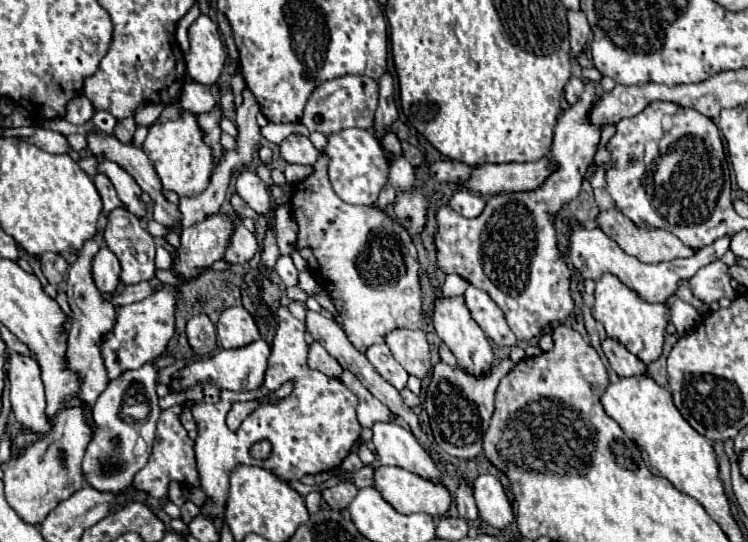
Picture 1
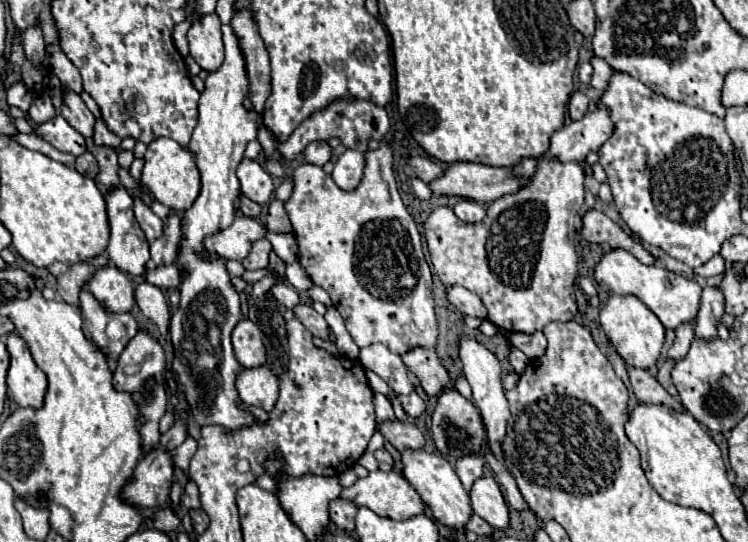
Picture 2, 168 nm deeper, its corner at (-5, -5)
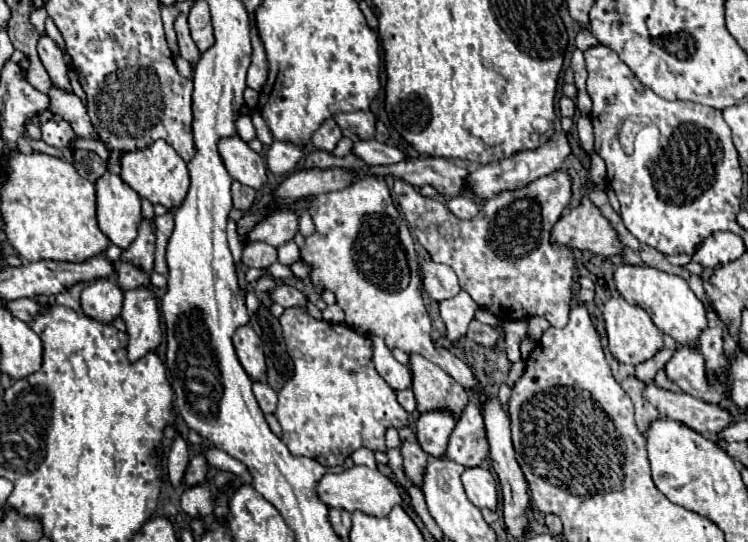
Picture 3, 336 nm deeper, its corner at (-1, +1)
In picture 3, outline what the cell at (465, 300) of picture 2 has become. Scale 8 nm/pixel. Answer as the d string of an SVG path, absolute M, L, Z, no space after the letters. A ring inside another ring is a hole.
M428 260L424 264L424 280L422 282L424 282L424 288L430 294L430 298L434 298L438 302L452 298L460 292L458 278L452 272L452 268L448 268L444 264L436 264L432 260Z

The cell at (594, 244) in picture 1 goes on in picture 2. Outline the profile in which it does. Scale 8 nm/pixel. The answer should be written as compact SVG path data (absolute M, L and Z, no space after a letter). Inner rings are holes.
M626 250L606 252L594 270L594 278L600 284L600 288L604 288L610 294L636 296L648 310L652 310L658 316L658 320L666 328L676 330L676 326L680 326L684 322L688 322L688 324L696 322L696 310L700 308L700 292L702 292L702 288L696 280L686 280L684 276L658 268L658 266L646 266L646 264L638 262Z

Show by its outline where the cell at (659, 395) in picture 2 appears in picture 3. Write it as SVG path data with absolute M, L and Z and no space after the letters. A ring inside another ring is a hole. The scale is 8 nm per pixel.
M654 382L646 384L642 394L660 414L690 426L692 430L700 432L722 449L726 449L728 444L719 440L717 434L722 428L726 428L726 424L732 422L732 414L728 410L706 404L704 400L698 400L686 392L670 392L658 388Z

